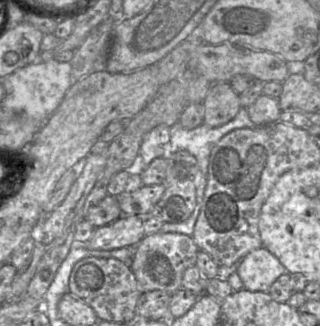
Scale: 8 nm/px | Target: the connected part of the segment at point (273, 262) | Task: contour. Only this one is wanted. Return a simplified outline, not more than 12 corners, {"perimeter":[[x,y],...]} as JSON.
{"perimeter":[[261,246],[241,259],[244,289],[266,293],[287,270]]}

